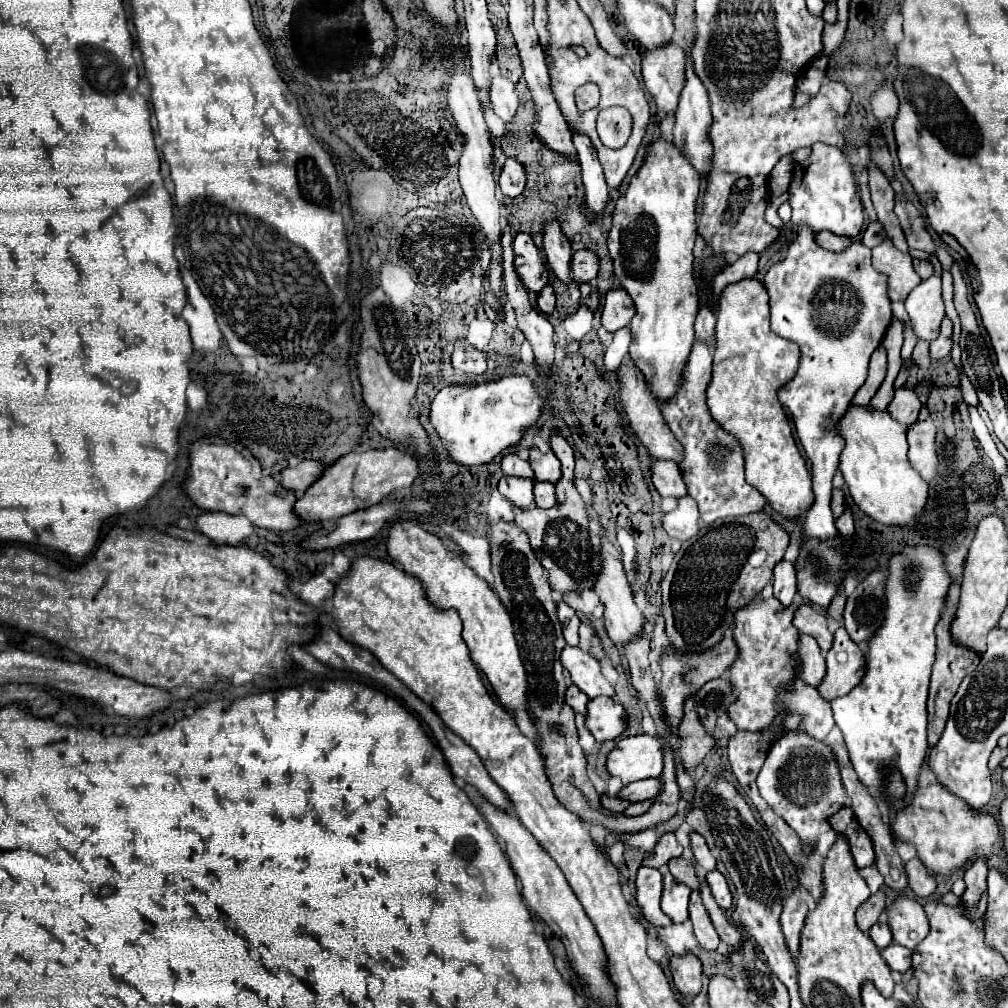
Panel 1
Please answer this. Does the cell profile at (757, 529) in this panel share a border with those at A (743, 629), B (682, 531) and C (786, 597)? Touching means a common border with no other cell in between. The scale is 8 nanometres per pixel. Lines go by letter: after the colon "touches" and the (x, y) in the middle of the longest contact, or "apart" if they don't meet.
A: touches (740, 608)
B: touches (693, 535)
C: touches (774, 568)

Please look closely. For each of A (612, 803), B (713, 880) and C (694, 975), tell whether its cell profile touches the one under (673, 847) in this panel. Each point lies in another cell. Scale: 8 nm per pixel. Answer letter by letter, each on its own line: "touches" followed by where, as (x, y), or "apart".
A: apart
B: apart
C: apart

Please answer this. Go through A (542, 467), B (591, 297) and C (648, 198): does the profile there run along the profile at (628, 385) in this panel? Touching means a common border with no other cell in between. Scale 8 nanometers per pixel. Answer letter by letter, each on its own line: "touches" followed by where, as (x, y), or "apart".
A: apart
B: apart
C: touches (643, 376)

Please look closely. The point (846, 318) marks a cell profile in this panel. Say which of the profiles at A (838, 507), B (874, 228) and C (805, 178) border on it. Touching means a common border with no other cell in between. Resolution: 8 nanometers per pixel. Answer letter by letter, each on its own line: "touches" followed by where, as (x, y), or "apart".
A: touches (830, 505)
B: touches (864, 245)
C: touches (808, 227)

